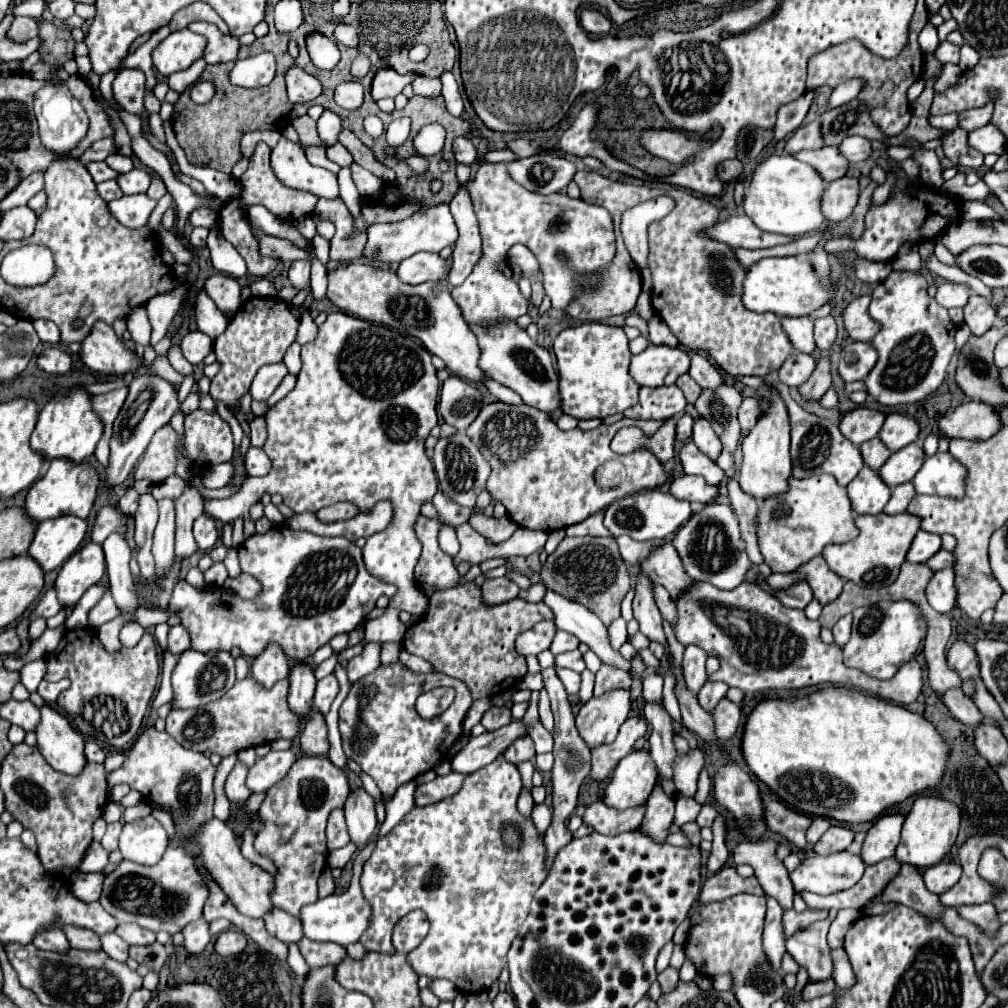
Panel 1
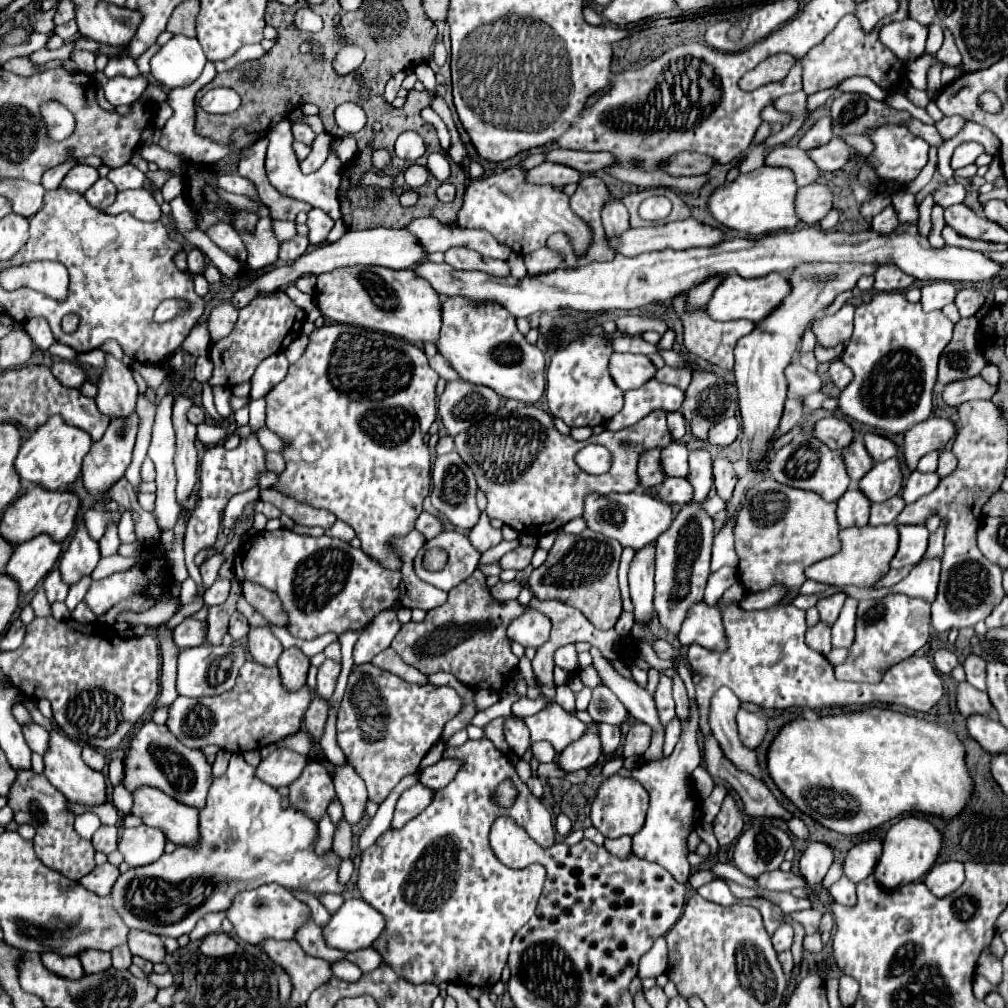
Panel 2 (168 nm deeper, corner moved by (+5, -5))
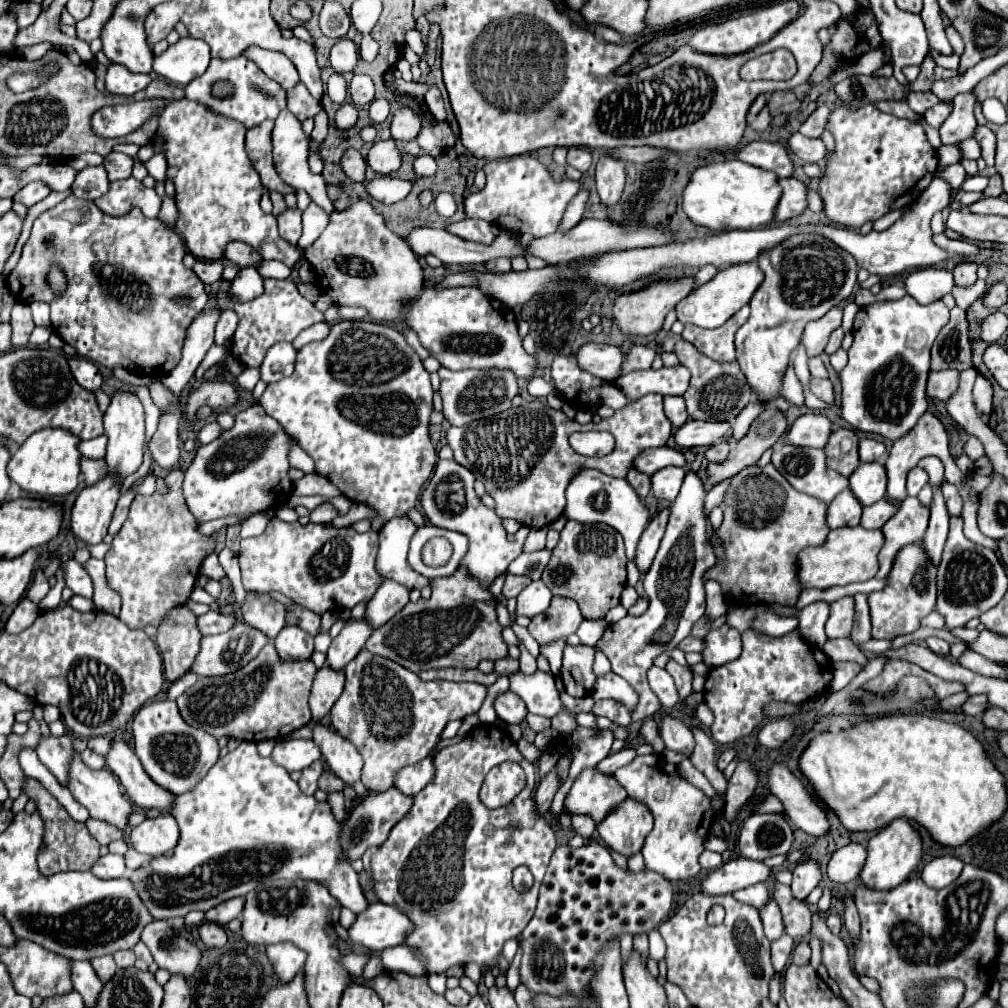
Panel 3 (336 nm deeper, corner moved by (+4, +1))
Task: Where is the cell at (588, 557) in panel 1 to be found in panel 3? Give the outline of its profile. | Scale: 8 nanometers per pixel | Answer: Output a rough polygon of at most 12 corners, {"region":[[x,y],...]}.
{"region":[[568,520],[542,580],[584,618],[626,586],[622,536]]}

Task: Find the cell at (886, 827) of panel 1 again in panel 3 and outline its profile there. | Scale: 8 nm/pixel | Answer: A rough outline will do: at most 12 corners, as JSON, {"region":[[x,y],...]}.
{"region":[[848,844],[832,854],[826,876],[834,884],[858,878],[866,848]]}

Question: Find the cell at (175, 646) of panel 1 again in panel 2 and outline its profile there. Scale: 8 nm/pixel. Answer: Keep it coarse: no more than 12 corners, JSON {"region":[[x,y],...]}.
{"region":[[185,618],[173,630],[179,650],[205,642],[205,624]]}

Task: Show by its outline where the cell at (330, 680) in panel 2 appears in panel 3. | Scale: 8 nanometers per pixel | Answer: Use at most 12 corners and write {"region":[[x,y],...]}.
{"region":[[350,618],[328,648],[328,664],[344,666],[364,648],[372,626]]}

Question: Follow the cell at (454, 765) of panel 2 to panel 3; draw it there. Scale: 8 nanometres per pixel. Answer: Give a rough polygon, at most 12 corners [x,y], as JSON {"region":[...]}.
{"region":[[424,758],[400,768],[394,788],[414,796],[432,780],[434,762]]}

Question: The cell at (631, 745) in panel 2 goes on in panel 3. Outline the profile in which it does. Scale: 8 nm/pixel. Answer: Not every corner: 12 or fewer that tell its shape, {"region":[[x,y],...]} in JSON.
{"region":[[654,718],[644,720],[640,734],[662,754],[664,744],[658,736]]}

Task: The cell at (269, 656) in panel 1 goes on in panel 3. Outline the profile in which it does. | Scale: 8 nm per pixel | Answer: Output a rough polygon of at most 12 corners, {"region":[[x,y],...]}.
{"region":[[246,592],[240,614],[274,640],[286,626],[284,604]]}

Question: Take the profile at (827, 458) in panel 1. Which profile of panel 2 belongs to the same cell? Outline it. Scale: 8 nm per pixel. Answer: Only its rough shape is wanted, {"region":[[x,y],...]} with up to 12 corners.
{"region":[[815,436],[777,450],[769,476],[829,502],[851,484],[841,452]]}

